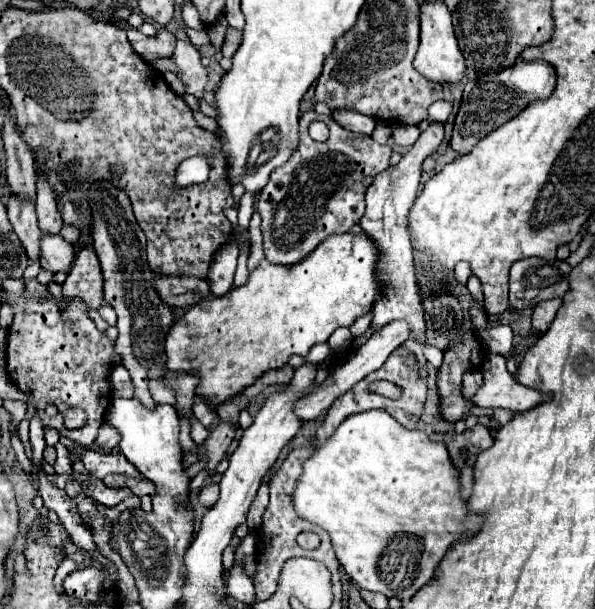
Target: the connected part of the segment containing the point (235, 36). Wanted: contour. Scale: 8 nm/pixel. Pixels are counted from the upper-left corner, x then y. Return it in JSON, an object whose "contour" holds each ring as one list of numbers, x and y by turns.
{"contour":[[227,28,227,32,225,32,225,44,223,44,223,56,231,58,235,54,235,50,237,50,239,42,241,42,241,32,235,30,235,28]]}

